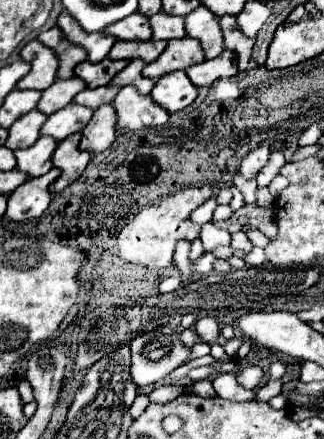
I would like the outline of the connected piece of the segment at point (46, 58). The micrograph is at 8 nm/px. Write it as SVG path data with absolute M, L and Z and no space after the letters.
M36 39L30 41L20 51L20 59L30 63L30 71L28 75L24 75L24 79L20 79L20 83L16 83L16 89L44 91L54 83L58 71L58 59L54 51L48 51L48 47L44 47L40 41Z

